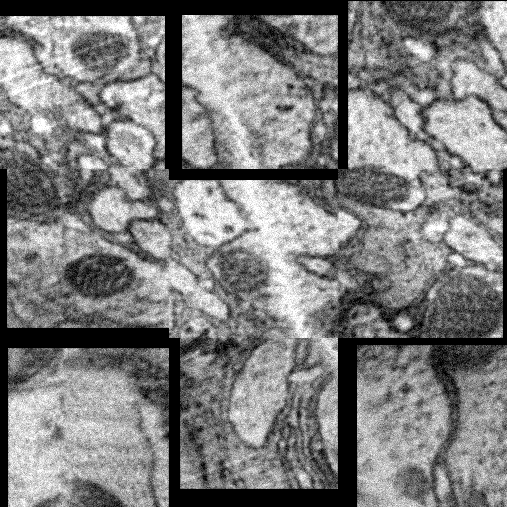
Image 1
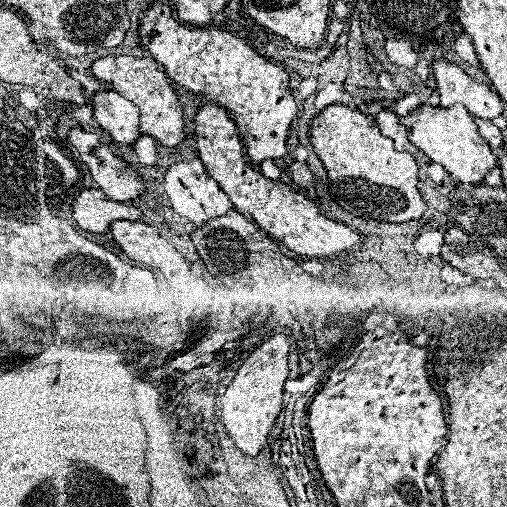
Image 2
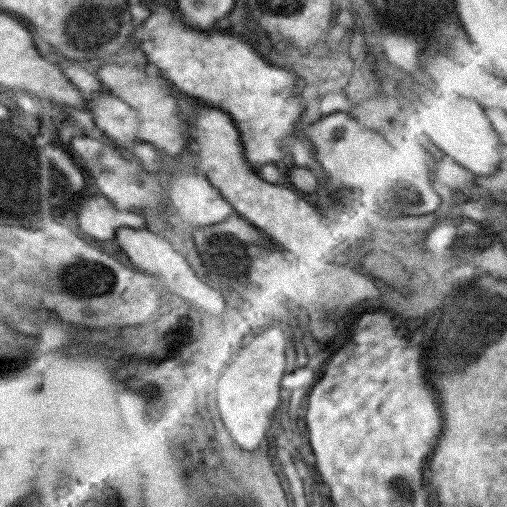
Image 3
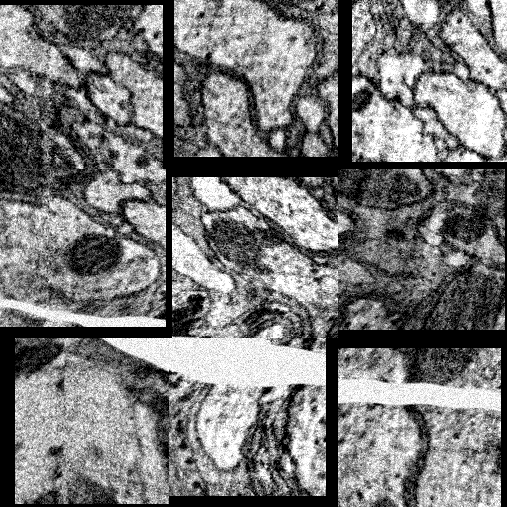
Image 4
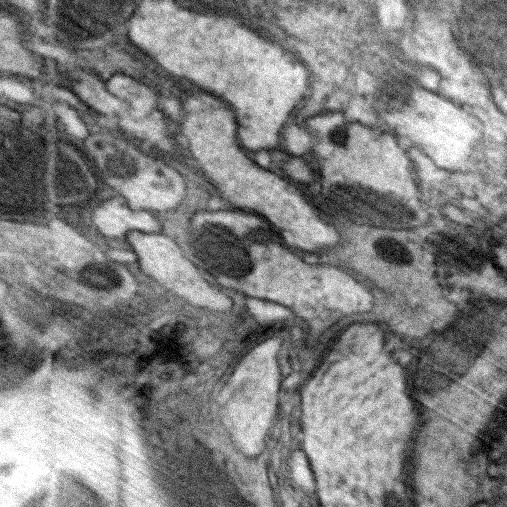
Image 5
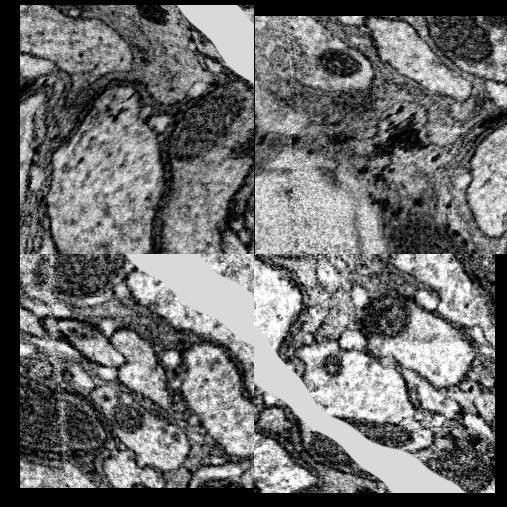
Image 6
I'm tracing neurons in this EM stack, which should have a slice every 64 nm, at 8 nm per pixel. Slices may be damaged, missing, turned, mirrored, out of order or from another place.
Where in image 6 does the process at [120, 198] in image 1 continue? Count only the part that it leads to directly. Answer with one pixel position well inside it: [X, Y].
[122, 473]

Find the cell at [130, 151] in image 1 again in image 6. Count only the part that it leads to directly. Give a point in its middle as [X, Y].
[83, 337]

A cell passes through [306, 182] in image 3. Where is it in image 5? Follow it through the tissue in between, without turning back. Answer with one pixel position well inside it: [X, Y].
[298, 171]

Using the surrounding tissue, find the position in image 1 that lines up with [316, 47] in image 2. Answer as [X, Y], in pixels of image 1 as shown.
[333, 50]

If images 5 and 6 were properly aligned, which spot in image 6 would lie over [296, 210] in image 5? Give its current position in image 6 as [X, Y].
[276, 460]

